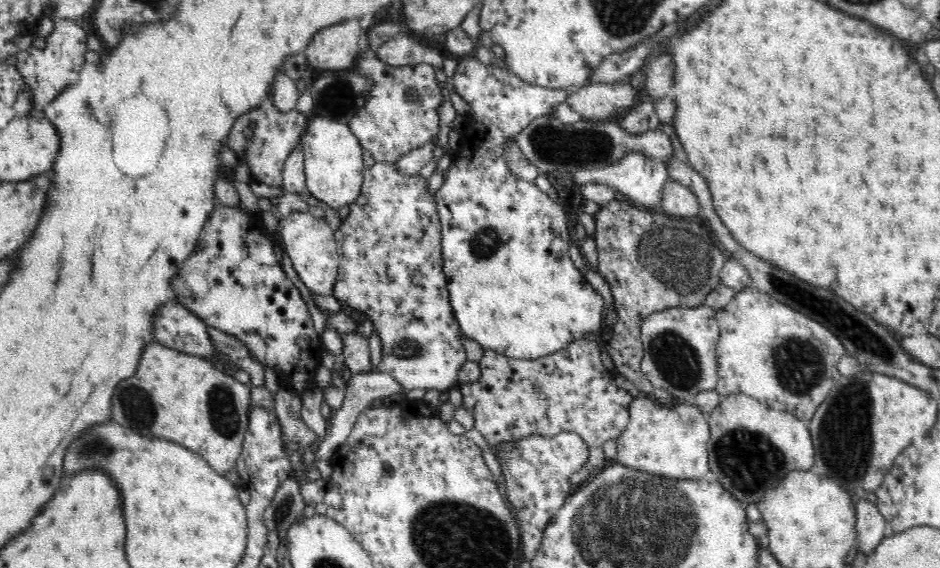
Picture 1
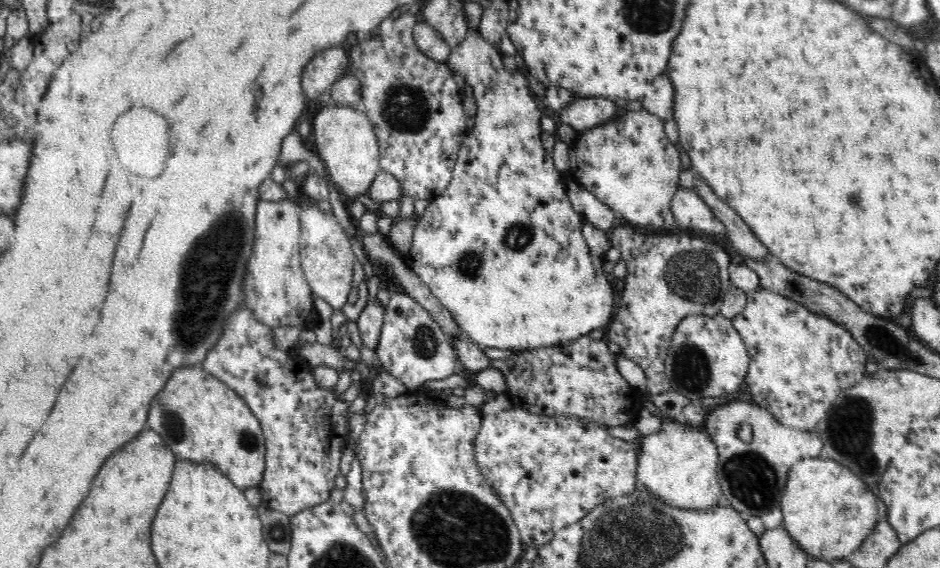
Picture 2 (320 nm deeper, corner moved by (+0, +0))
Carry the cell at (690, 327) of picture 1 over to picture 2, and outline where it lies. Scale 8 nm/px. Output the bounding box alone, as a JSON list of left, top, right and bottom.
[663,313,750,401]

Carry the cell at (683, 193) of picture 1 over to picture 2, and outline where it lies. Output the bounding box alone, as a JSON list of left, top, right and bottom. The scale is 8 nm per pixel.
[671,187,728,238]

